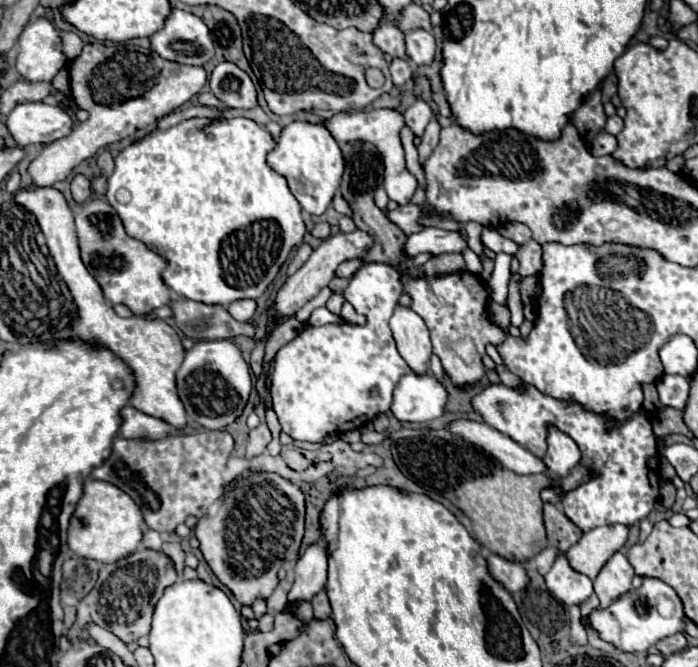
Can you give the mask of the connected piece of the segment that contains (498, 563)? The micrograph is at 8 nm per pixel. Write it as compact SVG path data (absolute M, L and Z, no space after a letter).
M490 554L488 566L490 566L490 574L498 582L502 582L508 592L520 592L530 582L526 572L526 562L510 562L498 554Z

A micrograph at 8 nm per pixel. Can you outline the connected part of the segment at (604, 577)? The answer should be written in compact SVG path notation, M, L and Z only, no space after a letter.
M616 552L594 580L594 592L600 598L600 608L606 608L610 602L628 592L632 588L632 578L634 568L628 558L622 552Z

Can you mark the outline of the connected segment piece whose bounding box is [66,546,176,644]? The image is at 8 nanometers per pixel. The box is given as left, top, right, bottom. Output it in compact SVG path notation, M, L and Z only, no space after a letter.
M138 546L138 550L114 564L106 564L100 568L100 576L92 588L92 592L80 600L76 606L76 622L66 632L70 640L82 640L88 624L98 624L104 630L116 634L124 644L136 642L140 636L150 632L154 604L162 596L164 588L176 582L176 572L170 558L162 552Z

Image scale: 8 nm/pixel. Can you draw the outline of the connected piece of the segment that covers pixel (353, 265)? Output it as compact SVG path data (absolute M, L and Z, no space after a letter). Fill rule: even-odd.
M350 260L350 262L344 262L344 264L340 264L340 266L338 266L336 276L340 276L340 278L348 278L348 276L352 276L352 274L354 274L360 266L362 266L362 264L360 264L360 260Z

